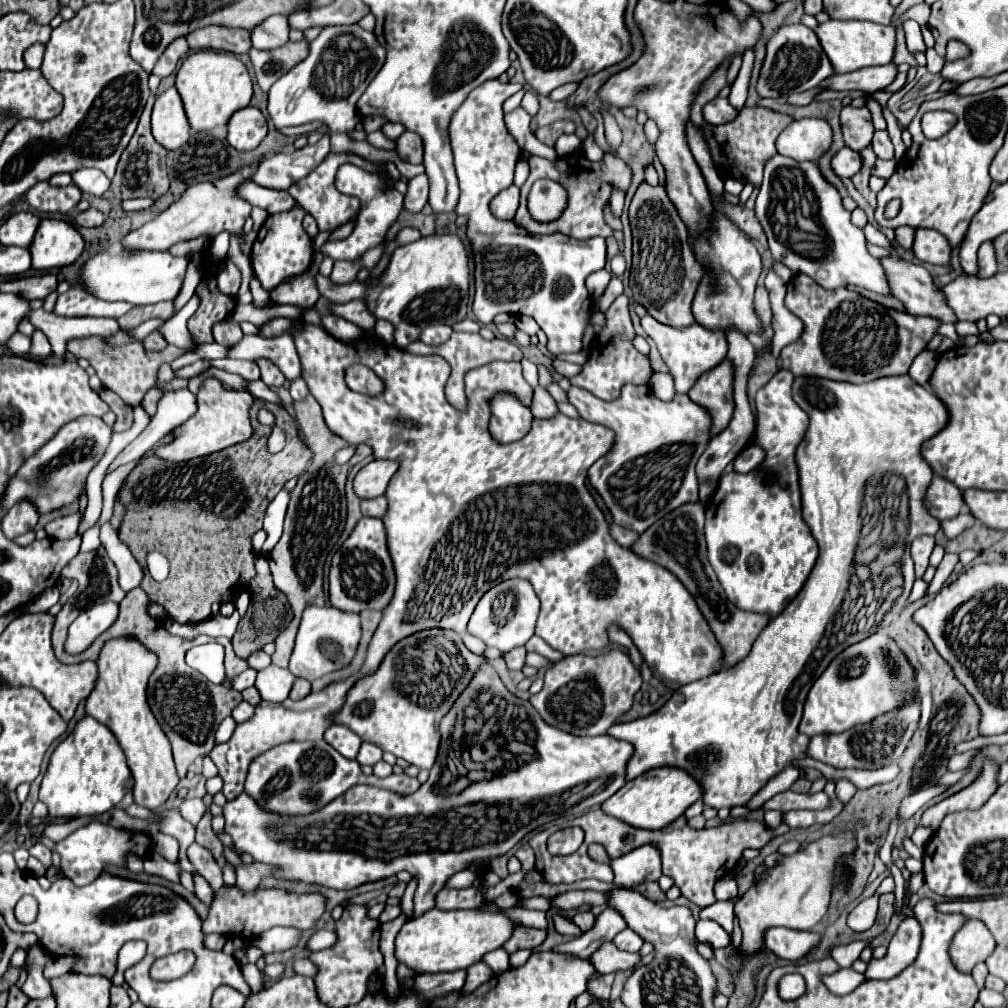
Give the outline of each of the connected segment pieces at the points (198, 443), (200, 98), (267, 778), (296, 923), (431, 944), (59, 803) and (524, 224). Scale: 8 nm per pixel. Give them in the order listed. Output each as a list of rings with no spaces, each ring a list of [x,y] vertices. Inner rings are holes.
[[[208,378],[197,393],[197,411],[192,419],[174,429],[174,439],[168,445],[156,449],[156,455],[166,461],[188,461],[194,457],[204,457],[214,451],[222,451],[230,445],[246,441],[252,435],[252,425],[248,409],[252,405],[252,395],[244,391],[224,391],[220,381]]]
[[[200,49],[190,53],[176,75],[174,87],[184,103],[186,117],[194,131],[208,131],[216,125],[226,125],[228,117],[250,103],[253,83],[246,65],[232,53],[216,53],[212,49]]]
[[[288,741],[276,745],[256,757],[250,763],[248,779],[244,791],[256,799],[258,805],[264,809],[272,809],[274,813],[288,813],[288,815],[304,815],[310,811],[320,809],[322,805],[334,801],[336,797],[344,795],[354,785],[378,785],[382,789],[410,795],[420,787],[416,777],[408,777],[404,773],[390,775],[386,779],[376,779],[374,775],[364,775],[358,761],[350,761],[342,757],[332,745],[322,741]]]
[[[236,887],[220,889],[212,901],[208,919],[202,923],[204,933],[220,933],[242,939],[258,937],[262,931],[272,927],[296,927],[296,929],[312,929],[320,915],[326,909],[326,899],[322,895],[290,895],[280,889],[266,889],[254,893],[242,893]]]
[[[434,907],[428,913],[404,923],[396,937],[396,959],[418,973],[468,969],[470,965],[482,961],[486,953],[500,949],[500,945],[512,937],[514,927],[516,921],[512,921],[502,911],[442,911]]]
[[[86,715],[52,753],[48,771],[42,779],[40,801],[48,807],[50,819],[96,817],[116,807],[130,789],[132,775],[112,731]]]
[[[606,151],[604,161],[598,161],[598,163],[584,159],[582,153],[558,157],[553,162],[542,157],[530,157],[530,177],[526,179],[526,183],[522,187],[520,207],[516,211],[514,221],[516,221],[518,227],[526,229],[530,235],[562,233],[562,235],[574,237],[574,239],[590,239],[590,237],[596,237],[596,235],[610,237],[612,231],[610,231],[610,225],[604,219],[604,207],[610,203],[610,195],[612,195],[614,189],[620,189],[622,193],[626,193],[630,183],[632,183],[632,169],[620,157],[616,157],[612,151]],[[536,179],[554,179],[554,181],[560,181],[564,187],[568,187],[568,195],[570,195],[568,211],[564,211],[564,217],[560,217],[560,221],[554,221],[554,225],[536,225],[536,221],[532,221],[528,217],[526,197],[528,197],[530,185]]]

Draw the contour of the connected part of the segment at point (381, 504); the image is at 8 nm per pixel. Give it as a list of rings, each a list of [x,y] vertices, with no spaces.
[[[374,497],[374,499],[364,499],[360,505],[362,515],[366,517],[382,517],[386,513],[386,499],[384,497]]]

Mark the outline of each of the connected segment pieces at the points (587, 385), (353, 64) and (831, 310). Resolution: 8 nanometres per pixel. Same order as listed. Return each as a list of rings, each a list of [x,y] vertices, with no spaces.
[[[620,295],[608,309],[606,309],[606,327],[602,329],[602,333],[594,339],[592,347],[590,347],[590,355],[588,361],[582,365],[582,371],[574,377],[570,377],[570,383],[574,387],[586,389],[588,393],[592,393],[594,397],[602,399],[602,401],[614,401],[620,397],[620,389],[626,383],[632,385],[646,385],[652,369],[650,369],[650,359],[642,353],[638,353],[632,345],[636,331],[632,321],[630,321],[630,313],[628,313],[628,297]]]
[[[360,25],[326,27],[312,41],[310,55],[270,87],[268,113],[272,123],[280,129],[308,121],[324,121],[330,131],[346,133],[354,129],[360,121],[356,101],[382,69],[384,61],[386,49],[374,33],[364,31]]]
[[[808,275],[792,277],[788,283],[786,307],[800,317],[804,331],[798,341],[782,349],[784,369],[794,375],[816,375],[848,383],[868,383],[878,377],[908,373],[914,357],[924,351],[938,327],[930,317],[912,317],[880,307],[844,287],[836,291],[822,289]]]

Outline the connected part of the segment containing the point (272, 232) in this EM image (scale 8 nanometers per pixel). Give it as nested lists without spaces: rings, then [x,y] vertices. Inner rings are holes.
[[[296,205],[288,213],[270,215],[266,219],[264,227],[258,231],[250,261],[254,267],[254,275],[260,279],[264,289],[272,289],[282,279],[290,277],[292,273],[304,273],[312,265],[314,247],[312,247],[312,239],[306,235],[302,226],[304,216],[304,209],[300,205]]]

